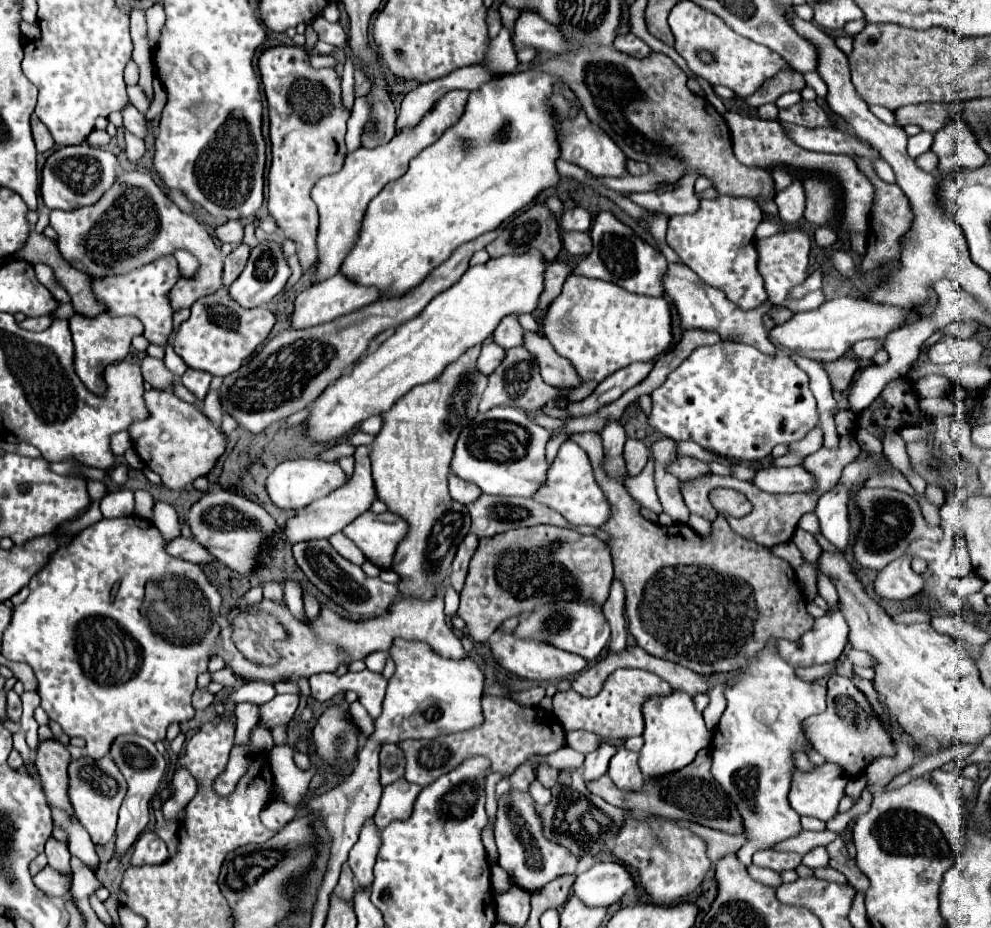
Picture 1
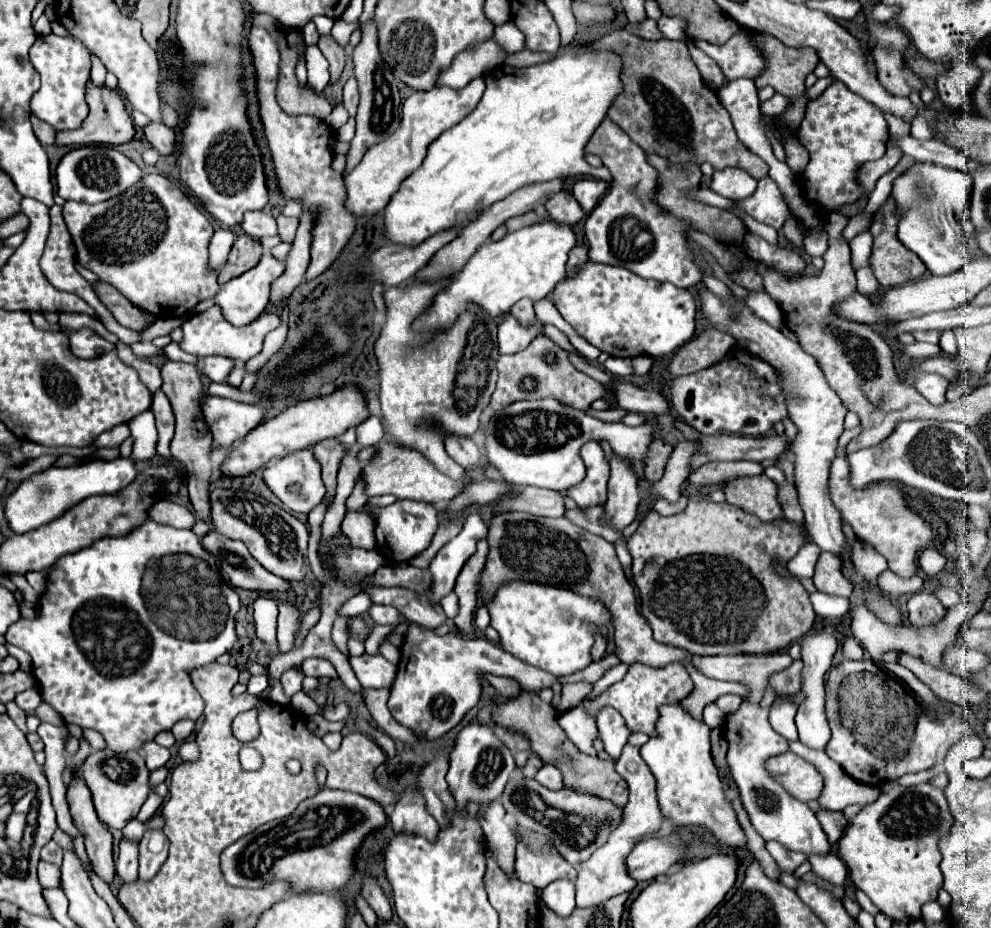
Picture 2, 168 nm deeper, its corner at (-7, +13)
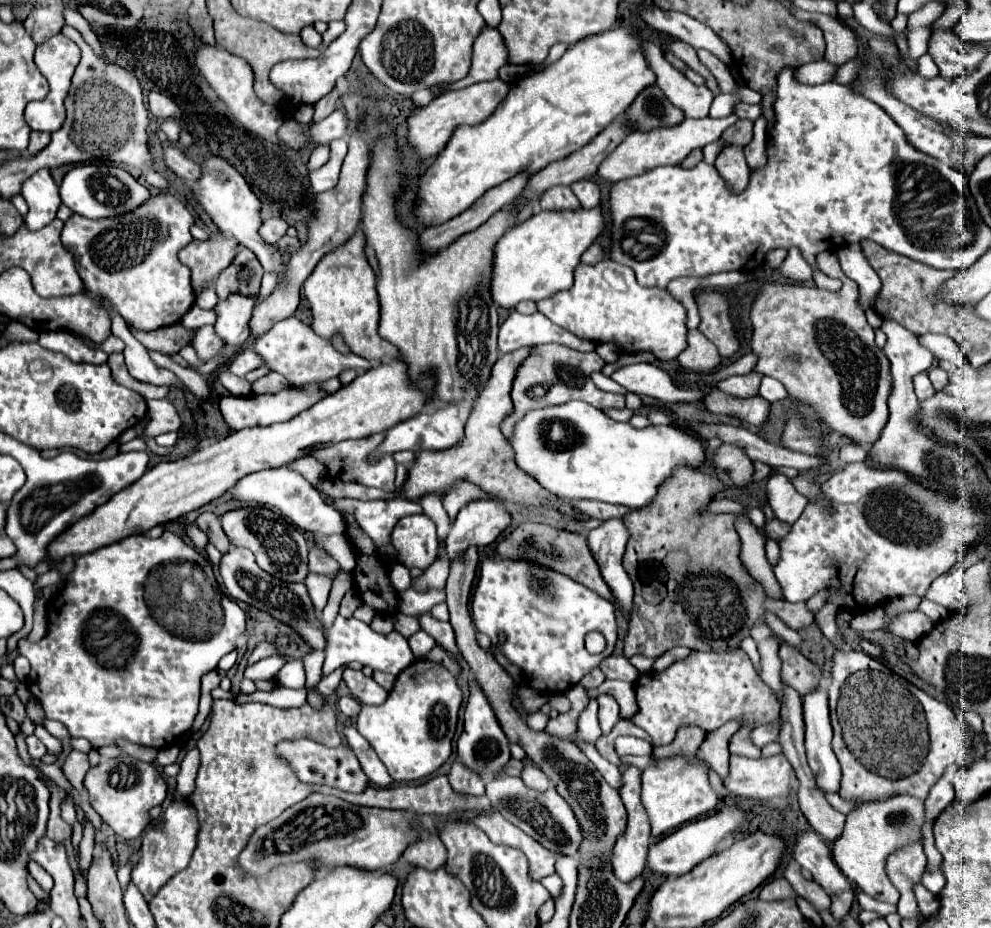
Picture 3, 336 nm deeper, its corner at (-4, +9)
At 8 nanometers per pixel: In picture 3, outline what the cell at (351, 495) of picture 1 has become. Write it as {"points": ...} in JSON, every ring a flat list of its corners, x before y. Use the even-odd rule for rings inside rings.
{"points":[[525,346,525,350,515,350,513,354,503,354,493,370,491,370,491,378,489,382,483,386,481,394,477,396,477,402,471,408,471,416,465,424,465,438,461,438,461,442,457,446,451,446,449,450,425,450,417,456,415,464,409,468,409,478,407,484,403,488,403,496,409,500,417,500,419,496,427,494,427,492,445,492,453,486,455,480,471,480,477,486,481,486,487,494,497,496,503,502,509,502,517,508,537,508,537,506,547,506,547,508,555,508,557,512,565,514,571,520,577,522,585,522,589,520,587,514,575,510,571,506,569,500,557,498,553,494,549,494,535,478,529,478,529,474,523,474,523,470,515,464,513,458,513,448,509,446,509,442,503,438,499,426,503,422,503,418,507,418,513,412,513,402,509,398,509,390,513,386,513,378,517,374,517,368,521,366,521,362,527,358,527,354,533,348]]}

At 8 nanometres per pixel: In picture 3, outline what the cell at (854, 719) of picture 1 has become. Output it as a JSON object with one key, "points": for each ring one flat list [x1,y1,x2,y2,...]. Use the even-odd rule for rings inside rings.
{"points":[[835,650,829,686,829,708,833,726,833,750,843,768,841,798,865,802,881,802,893,796,909,794,919,800,929,796,933,784,943,776,945,768,965,760,963,738,965,730,953,710,925,694,903,676,889,670,883,662,857,650]]}

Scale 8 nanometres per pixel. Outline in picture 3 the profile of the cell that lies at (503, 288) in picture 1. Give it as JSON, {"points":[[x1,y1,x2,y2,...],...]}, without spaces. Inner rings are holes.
{"points":[[595,206,589,210,577,208,569,212,559,212,559,210,537,212,529,220,517,224,495,246,495,266,493,266,493,280,491,280,493,300,503,308,513,308,521,300,539,302,559,290,569,290,573,286,573,270,581,262,581,254,603,234,603,230,605,230,605,216,601,206]]}

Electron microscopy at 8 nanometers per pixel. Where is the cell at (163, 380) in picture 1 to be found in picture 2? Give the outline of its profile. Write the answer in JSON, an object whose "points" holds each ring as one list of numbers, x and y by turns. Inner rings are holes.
{"points":[[166,360,164,366,160,368,162,374,162,390,168,396,168,400,172,402,174,408,174,416,176,416,176,434,174,440,170,444,172,456,182,462,188,470,188,490,190,490,190,500,196,512,202,512,204,522,208,522,210,518,210,504,208,504,208,484,210,484,210,444,212,444,212,436,210,430,202,418,202,412,198,408,198,400,202,396,202,382,200,382,200,374,196,370,194,364,184,364,184,362,172,362]]}

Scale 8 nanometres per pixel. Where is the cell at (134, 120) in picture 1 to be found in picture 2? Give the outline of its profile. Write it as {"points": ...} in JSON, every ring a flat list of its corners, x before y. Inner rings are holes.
{"points":[[150,122,148,126,142,128,144,136,148,138,148,142,160,152,160,154,170,154,174,150,174,132,162,124,162,122]]}

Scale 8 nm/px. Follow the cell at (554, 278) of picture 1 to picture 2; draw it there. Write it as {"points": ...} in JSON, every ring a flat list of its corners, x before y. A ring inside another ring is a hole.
{"points":[[574,246,568,254,568,268,584,264,588,260,588,248,586,246]]}

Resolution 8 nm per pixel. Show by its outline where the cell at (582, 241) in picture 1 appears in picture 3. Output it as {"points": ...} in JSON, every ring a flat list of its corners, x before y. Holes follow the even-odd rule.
{"points":[[553,186,539,198,541,210,575,210,579,200,569,186]]}

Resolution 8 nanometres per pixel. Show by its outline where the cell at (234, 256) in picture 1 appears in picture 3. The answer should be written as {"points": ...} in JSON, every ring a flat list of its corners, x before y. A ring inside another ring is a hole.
{"points":[[241,248,235,260,215,280,219,300,225,300,229,294,249,294,255,298,259,294,261,276,263,266,257,262,257,256,251,250]]}

